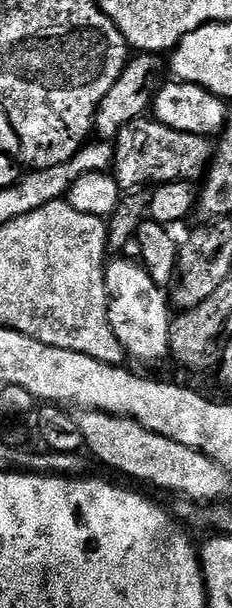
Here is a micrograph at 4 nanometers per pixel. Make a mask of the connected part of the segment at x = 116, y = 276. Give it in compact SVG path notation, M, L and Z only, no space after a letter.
M122 256L110 261L105 267L105 287L109 289L109 323L126 355L130 359L138 358L141 362L161 362L164 358L168 359L173 323L171 313L169 314L171 302L166 291L159 284L155 284L155 280L151 280L144 265L140 261L129 261Z

